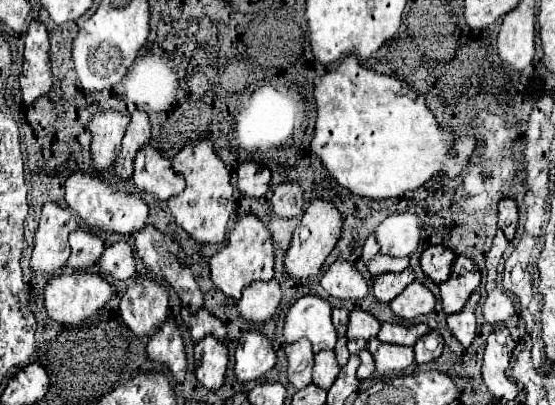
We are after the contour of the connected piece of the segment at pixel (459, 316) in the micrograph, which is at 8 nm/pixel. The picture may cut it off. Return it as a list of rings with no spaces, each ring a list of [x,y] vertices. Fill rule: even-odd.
[[[472,292],[472,296],[470,296],[468,302],[466,302],[466,306],[464,306],[460,312],[450,314],[450,316],[446,318],[450,332],[452,332],[454,338],[456,338],[462,346],[466,346],[466,348],[472,344],[472,340],[474,340],[474,336],[476,336],[474,308],[476,308],[478,300],[480,300],[480,294],[478,294],[478,292]]]

